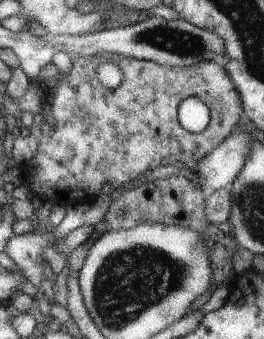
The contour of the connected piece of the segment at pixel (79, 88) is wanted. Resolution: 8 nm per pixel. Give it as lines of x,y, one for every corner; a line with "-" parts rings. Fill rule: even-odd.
101,52
100,54
95,54
87,58
71,57
71,59
72,67
69,73
65,73
65,75
59,73
59,79
55,86
49,89
48,93
43,94
43,102
46,95
51,97
51,109
49,109
49,115
51,115
51,117
54,119
53,125
49,125
49,121
47,121
47,119
51,118
47,115
43,115
43,113
41,116
36,117
37,124
42,127
41,138
37,140
38,146
35,150
35,155
33,155
29,161
25,161
25,163
23,163
23,167
25,167
25,179
23,179
22,183
24,183
29,189
30,197
37,196
40,197
40,199
43,199
43,201
49,201
50,203
55,203
65,207
69,203
95,200
97,198
99,189
103,187
103,183
109,183
109,185
111,185
113,188
119,188
121,184
136,179
140,173
144,173
144,171
147,171
147,169
153,169
153,167
159,167
159,165
180,164
181,166
186,166
192,172
197,172
199,162
214,147
217,147
221,141
227,137
227,135
229,135
229,132
234,129
234,126
238,123
239,119
243,117
241,102
237,90
234,88
233,82
227,75
227,72
224,71
223,66
219,65
218,60
201,62
189,67
181,68
179,66
162,66
161,64
155,63
151,60
138,60
111,52
-
101,63
110,63
115,65
115,67
119,67
119,71
122,73
122,78
121,83
119,83
117,87
114,87
113,89
107,89
98,82
96,69
99,67
99,65
101,65
-
189,96
201,99
201,101
203,101
209,110
209,123
206,126
206,129
200,131
199,133
193,133
184,130
183,127
181,127
181,124
178,122
178,105
181,103
181,101
183,101
183,99
-
79,105
85,105
85,107
89,107
89,109
91,109
91,113
93,113
93,117
89,117
89,119
85,119
85,121
81,121
81,123
79,123
79,121
75,119
75,113
73,113
73,109
75,109
75,107
79,107

